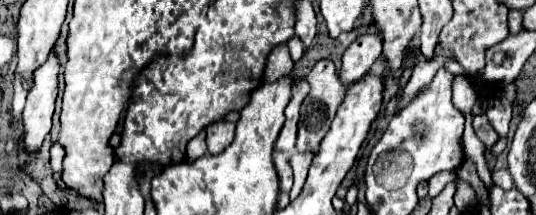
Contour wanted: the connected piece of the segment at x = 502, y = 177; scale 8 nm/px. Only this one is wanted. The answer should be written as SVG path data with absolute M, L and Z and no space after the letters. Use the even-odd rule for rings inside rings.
M496 170L492 172L492 182L496 186L500 186L502 190L510 190L514 184L512 184L512 176L508 174L508 170Z

